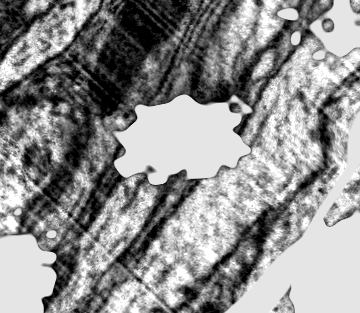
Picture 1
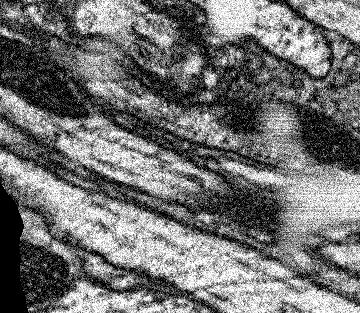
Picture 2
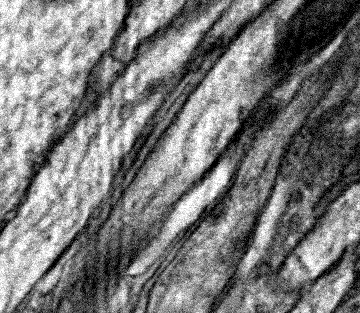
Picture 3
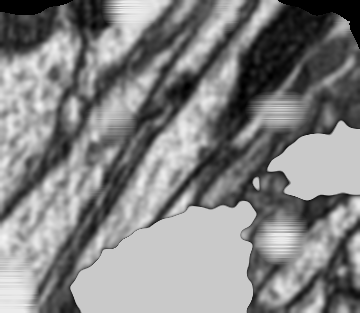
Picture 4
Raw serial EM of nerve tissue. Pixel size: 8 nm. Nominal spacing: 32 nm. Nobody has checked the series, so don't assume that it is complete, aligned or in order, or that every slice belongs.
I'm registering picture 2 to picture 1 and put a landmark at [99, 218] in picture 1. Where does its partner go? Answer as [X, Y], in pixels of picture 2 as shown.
[120, 135]

